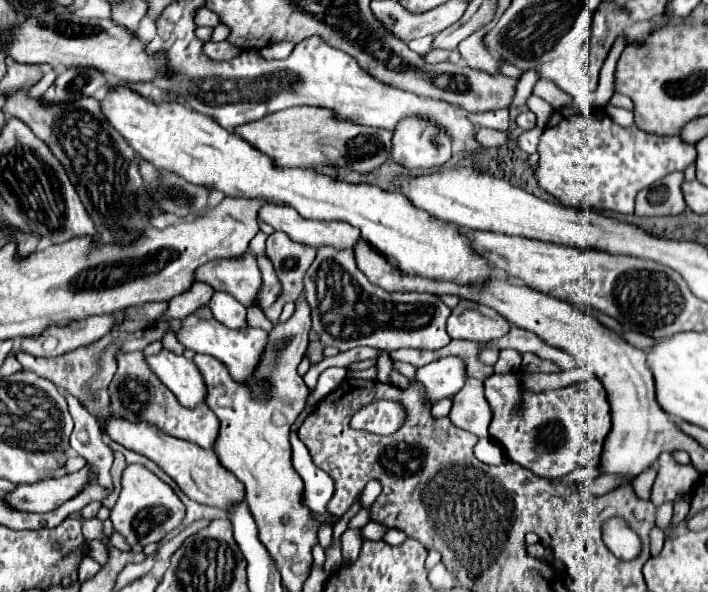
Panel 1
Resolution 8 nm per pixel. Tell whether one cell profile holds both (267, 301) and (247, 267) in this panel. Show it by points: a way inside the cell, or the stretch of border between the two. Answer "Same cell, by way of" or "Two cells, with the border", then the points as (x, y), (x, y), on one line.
Two cells, with the border (257, 258), (258, 266), (261, 270), (263, 280), (263, 286), (260, 286), (258, 306)

